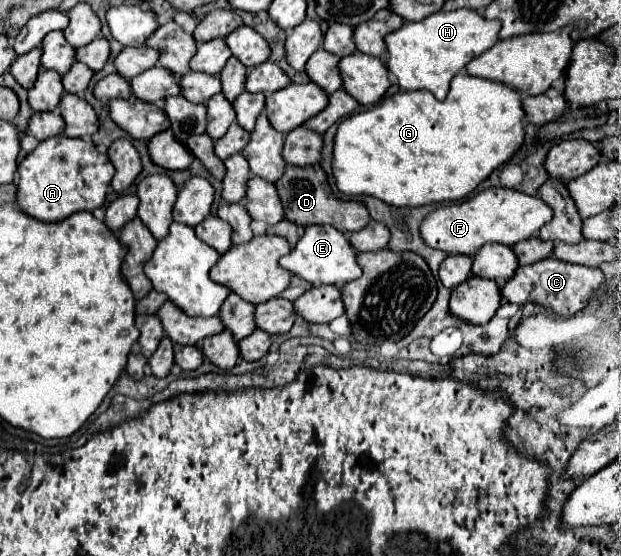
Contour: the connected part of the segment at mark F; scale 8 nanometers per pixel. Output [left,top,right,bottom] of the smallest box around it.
[421,186,553,256]

